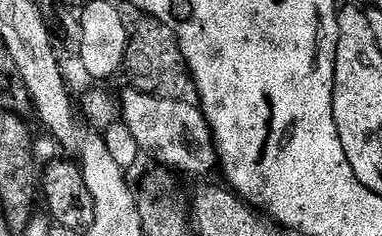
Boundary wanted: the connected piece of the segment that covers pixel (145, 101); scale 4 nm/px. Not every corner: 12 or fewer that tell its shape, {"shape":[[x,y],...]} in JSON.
{"shape":[[126,89],[120,122],[154,164],[182,176],[218,166],[196,102]]}

